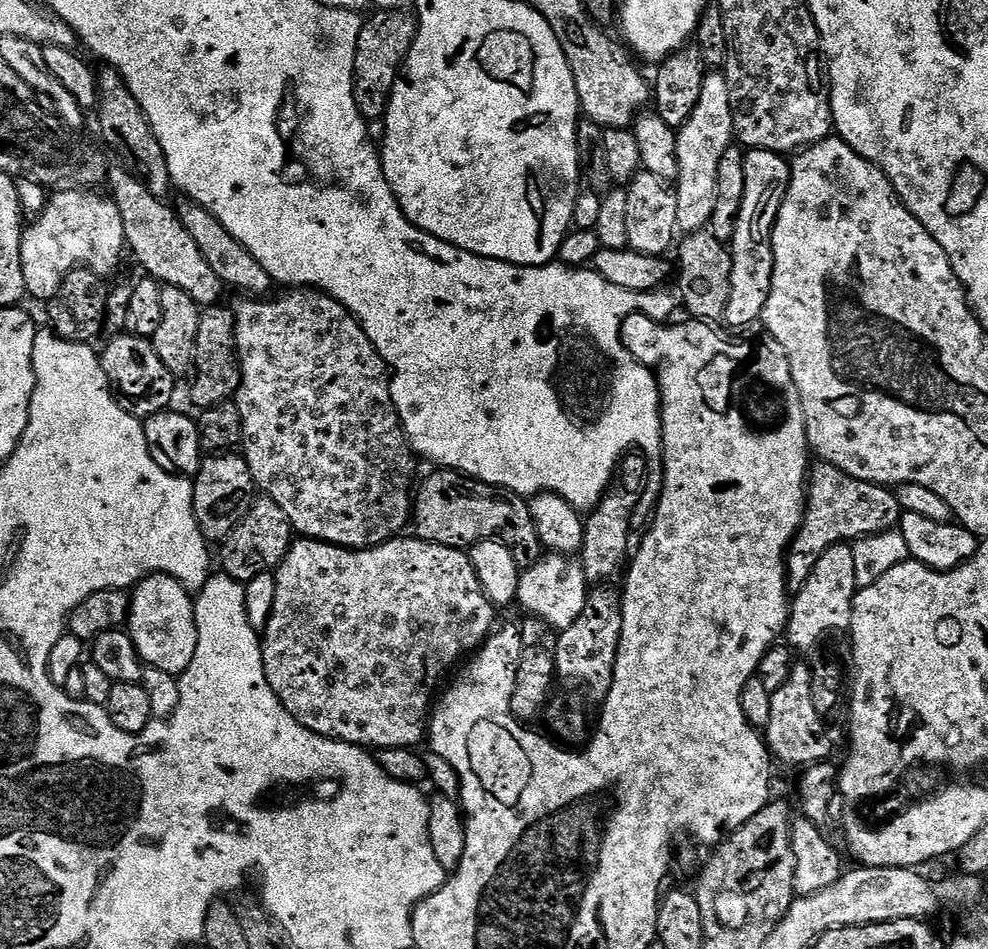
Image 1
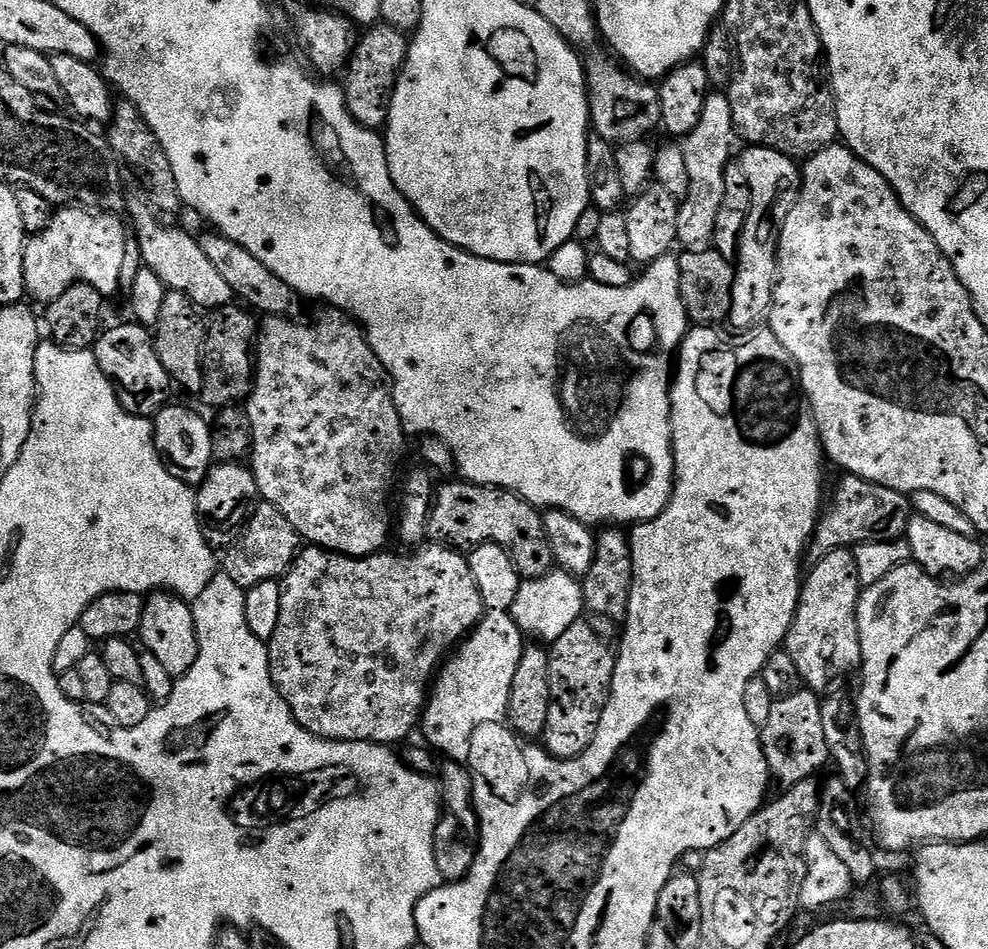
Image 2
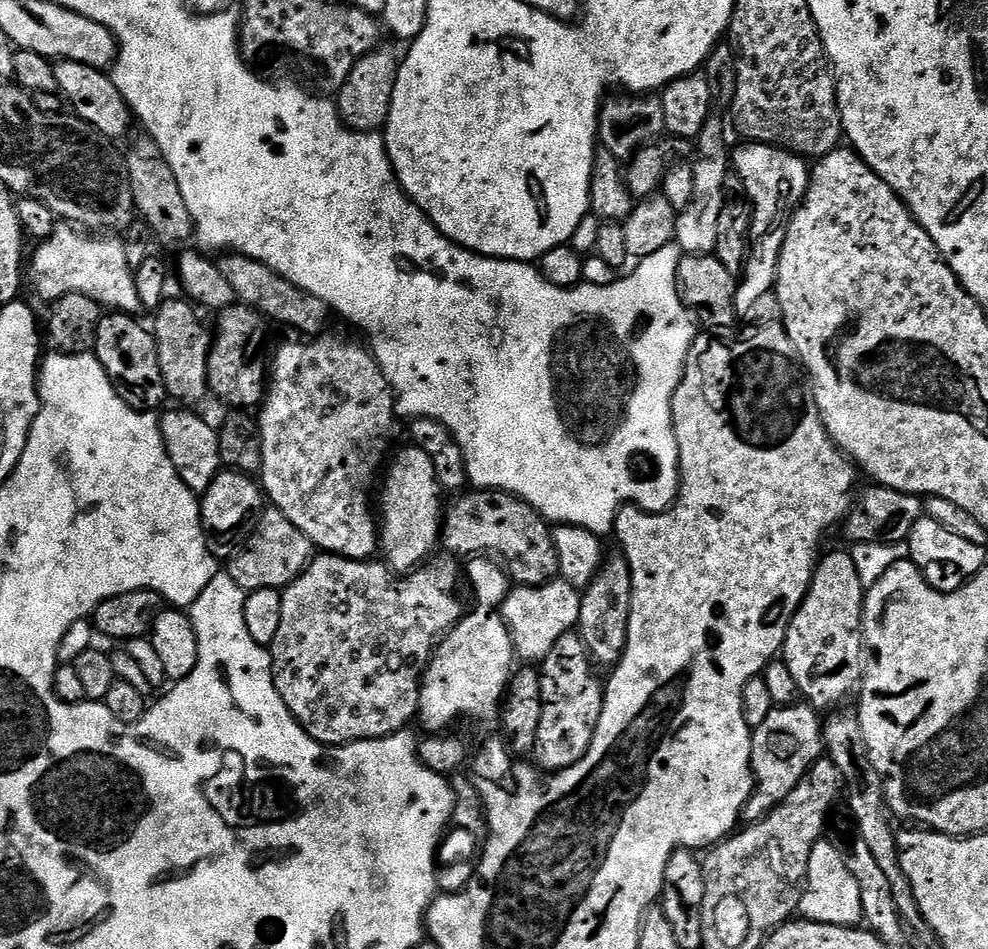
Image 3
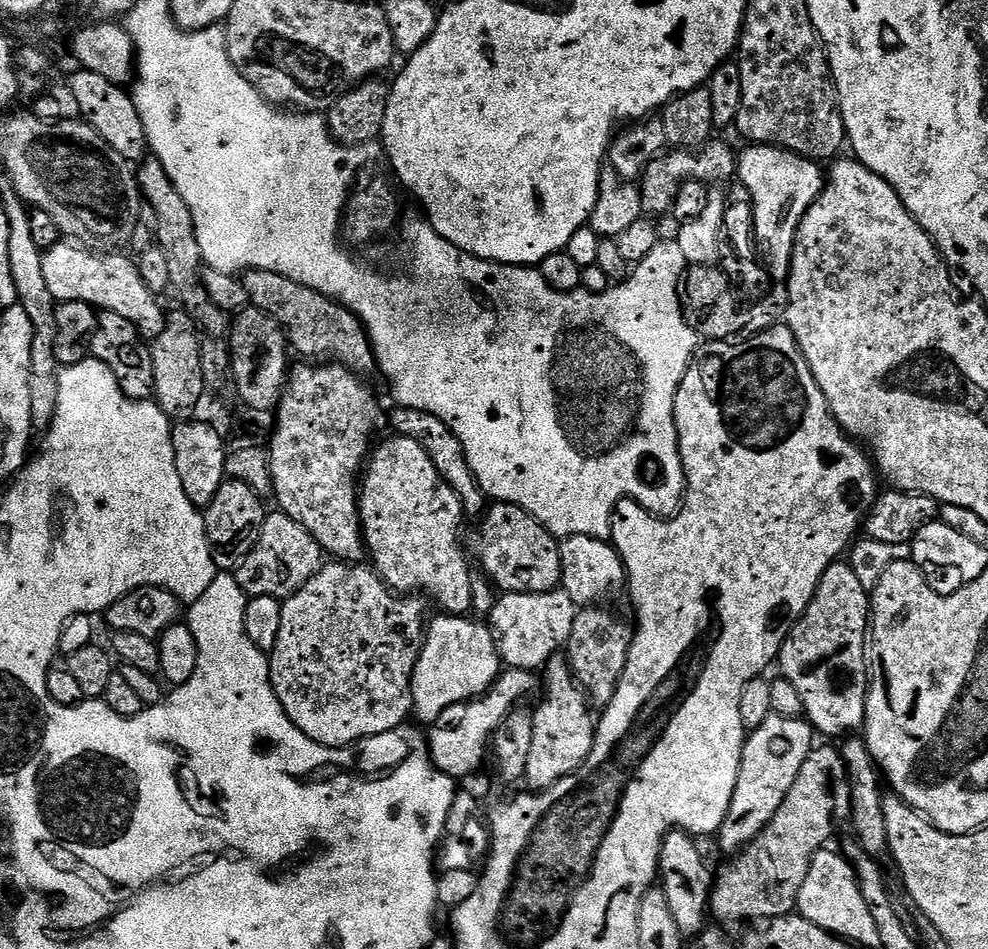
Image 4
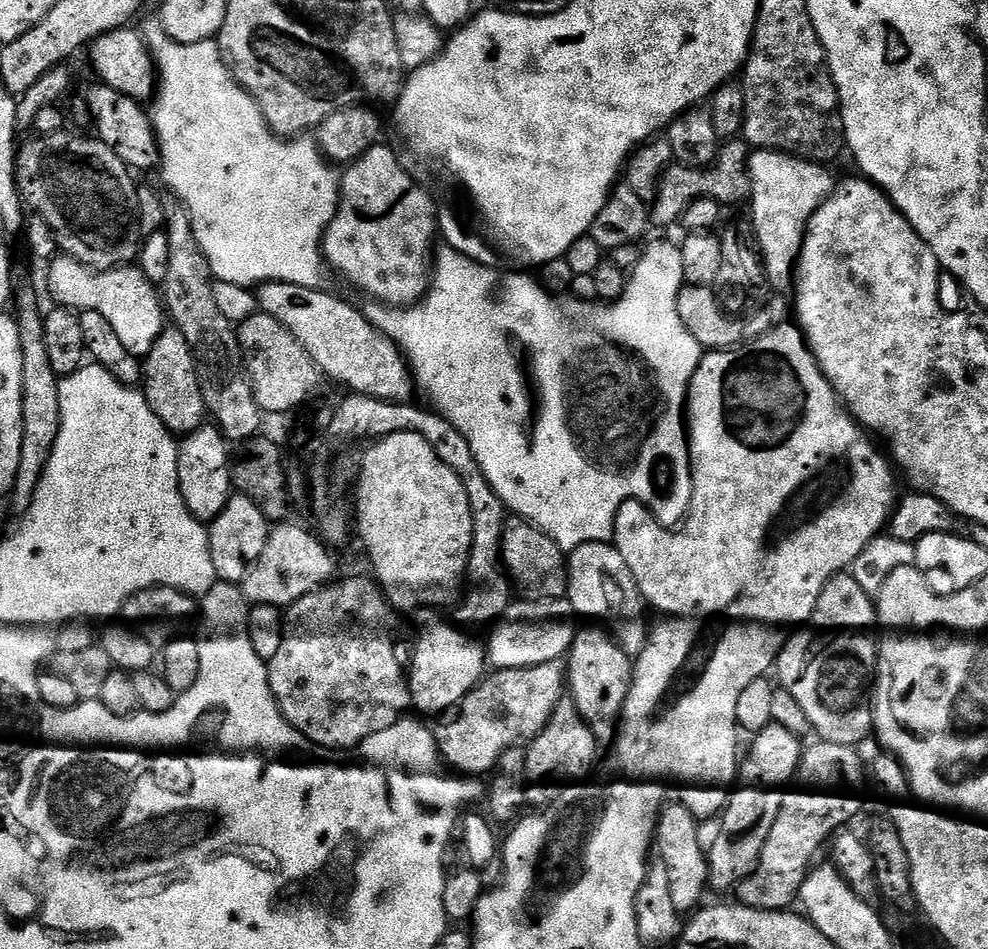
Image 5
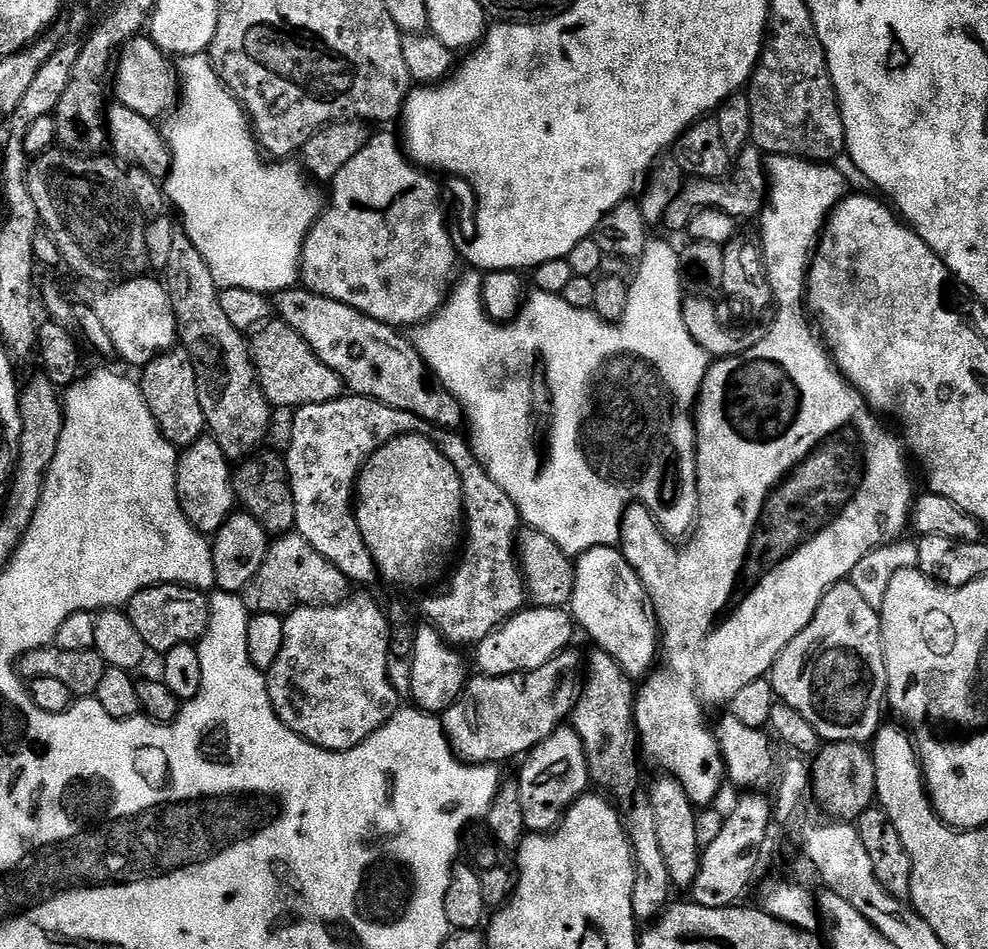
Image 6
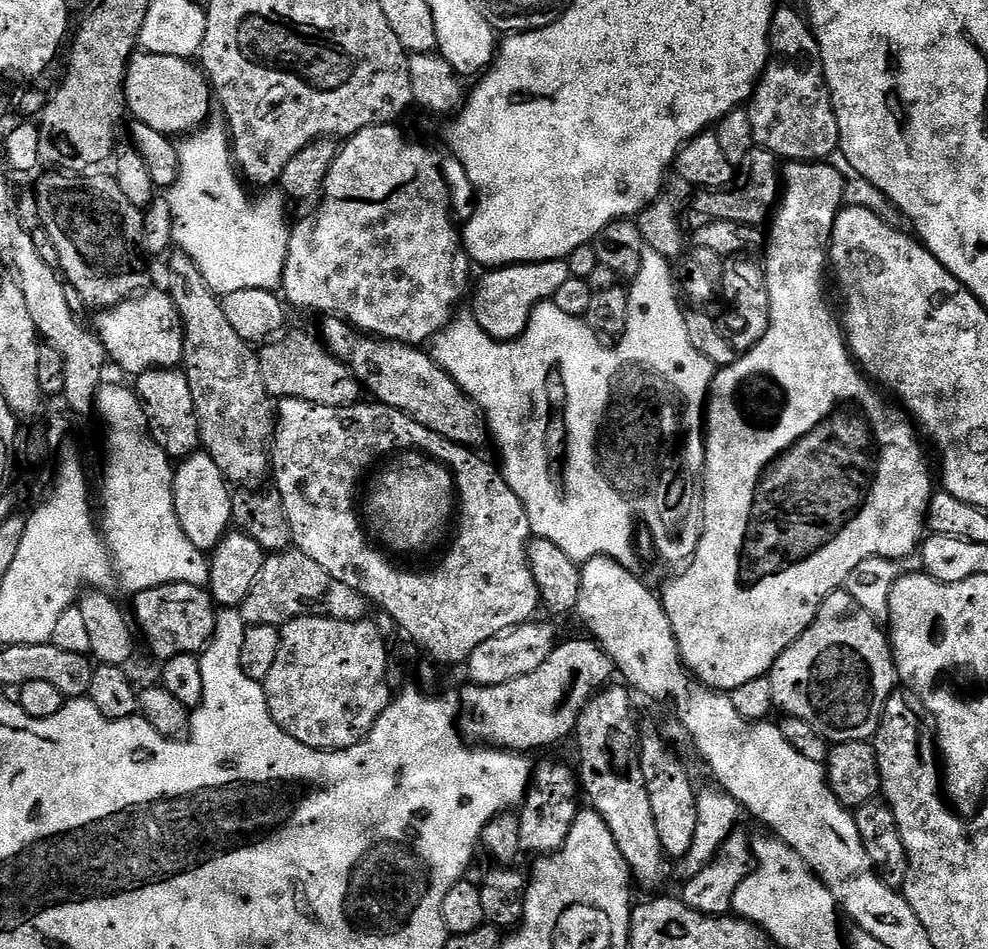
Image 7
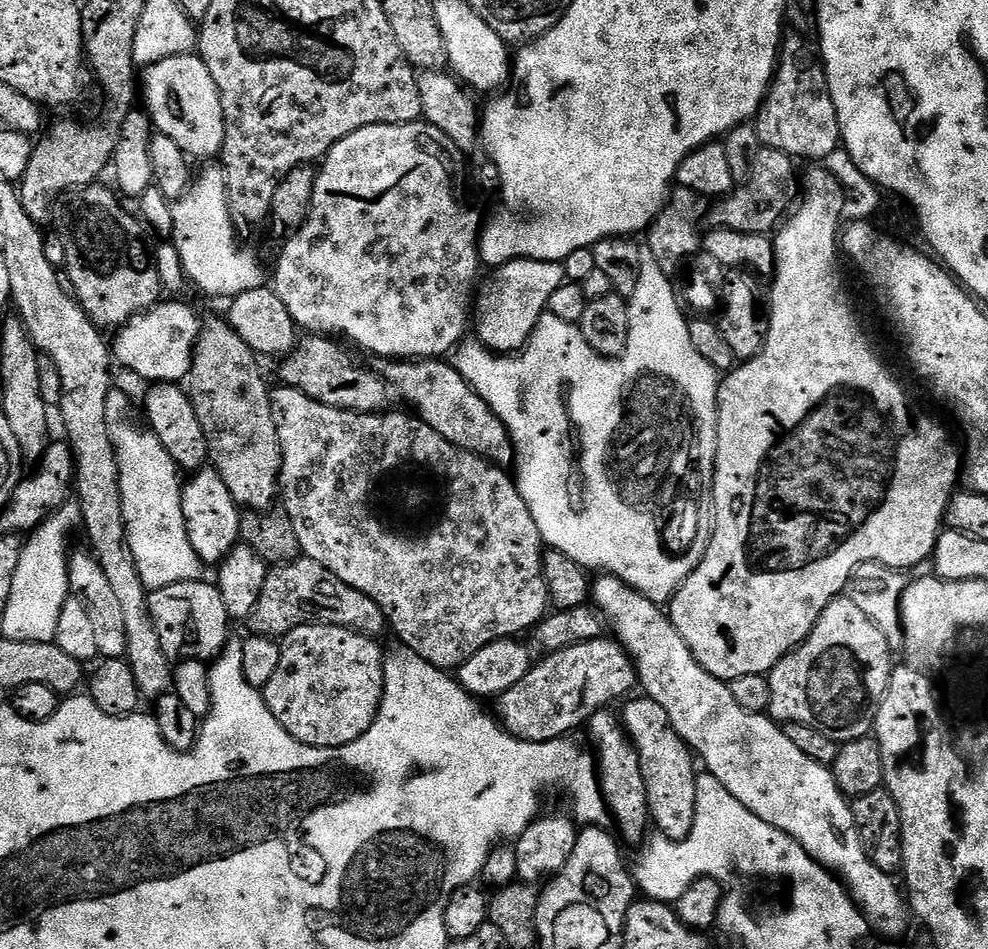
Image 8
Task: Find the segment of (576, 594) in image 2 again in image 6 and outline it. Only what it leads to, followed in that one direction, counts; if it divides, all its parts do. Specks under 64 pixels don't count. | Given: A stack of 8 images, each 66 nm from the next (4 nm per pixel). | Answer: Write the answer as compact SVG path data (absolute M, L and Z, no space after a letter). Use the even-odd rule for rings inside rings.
M525 607L524 611L510 617L475 645L476 664L480 667L477 669L486 676L509 676L515 672L538 670L538 666L546 666L550 658L571 645L568 643L572 640L572 628L574 629L574 621L567 607Z

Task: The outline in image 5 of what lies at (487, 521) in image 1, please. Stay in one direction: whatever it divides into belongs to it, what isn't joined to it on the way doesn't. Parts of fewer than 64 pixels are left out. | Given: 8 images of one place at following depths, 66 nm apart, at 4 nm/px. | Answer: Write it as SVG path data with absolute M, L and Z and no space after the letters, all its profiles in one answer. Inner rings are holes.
M519 518L509 519L504 525L504 533L500 535L500 555L504 571L508 573L511 583L515 585L523 599L562 600L567 597L566 553L535 524Z

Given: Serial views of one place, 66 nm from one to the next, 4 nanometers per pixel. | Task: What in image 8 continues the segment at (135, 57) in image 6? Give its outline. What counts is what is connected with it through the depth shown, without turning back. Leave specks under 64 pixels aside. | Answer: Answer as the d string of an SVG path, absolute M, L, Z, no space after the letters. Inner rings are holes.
M189 54L187 56L175 56L174 58L162 58L162 62L154 62L147 65L142 72L142 104L148 113L149 119L152 121L153 129L159 135L166 138L174 138L174 142L178 142L178 146L182 146L182 150L189 158L196 156L200 160L208 160L219 157L220 148L224 145L224 115L222 114L222 98L218 94L218 86L214 86L214 78L210 78L210 70L206 70L206 62L202 62L199 55Z

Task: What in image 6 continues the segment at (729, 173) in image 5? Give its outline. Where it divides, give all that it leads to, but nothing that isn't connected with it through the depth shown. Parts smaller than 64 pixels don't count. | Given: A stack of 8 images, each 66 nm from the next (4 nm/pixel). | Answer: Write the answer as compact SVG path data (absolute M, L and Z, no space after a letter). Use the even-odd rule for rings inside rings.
M755 146L743 148L735 157L734 167L730 175L723 180L710 178L685 179L682 190L678 190L678 198L670 202L670 210L666 210L663 227L672 232L683 233L688 223L702 210L717 208L728 216L743 218L743 216L759 217L764 210L768 198L768 169L765 153Z

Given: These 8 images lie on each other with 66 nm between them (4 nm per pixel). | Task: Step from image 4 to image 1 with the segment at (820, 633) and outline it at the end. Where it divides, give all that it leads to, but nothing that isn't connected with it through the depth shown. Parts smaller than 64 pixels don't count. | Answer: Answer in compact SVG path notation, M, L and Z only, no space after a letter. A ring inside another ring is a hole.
M836 544L826 549L822 558L818 558L807 582L798 589L791 601L786 629L786 640L789 640L787 643L797 653L805 654L817 647L821 643L819 640L830 635L835 628L851 629L852 599L856 597L857 591L851 547L848 544Z

